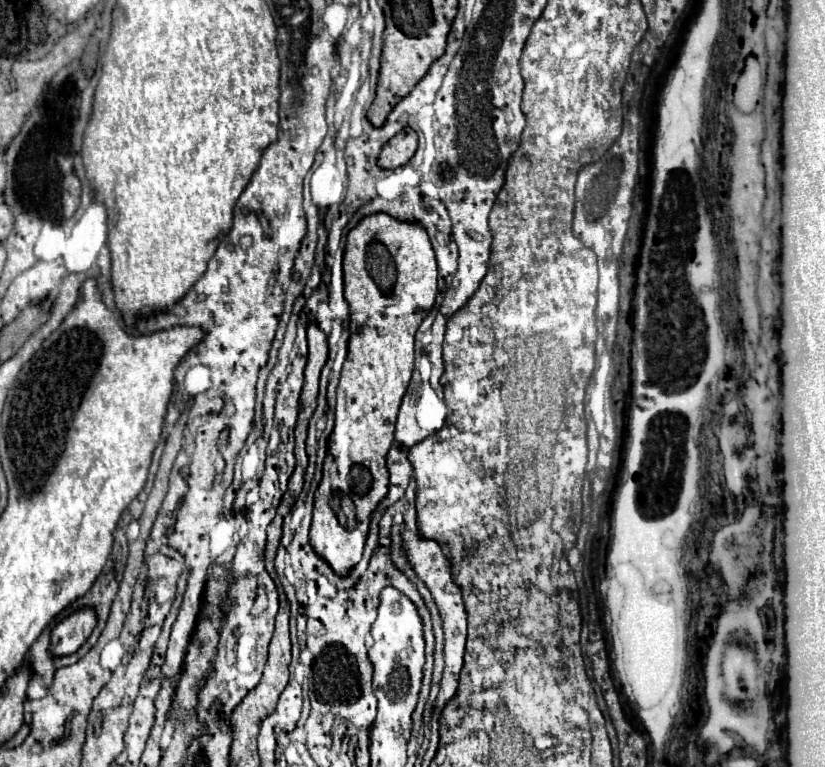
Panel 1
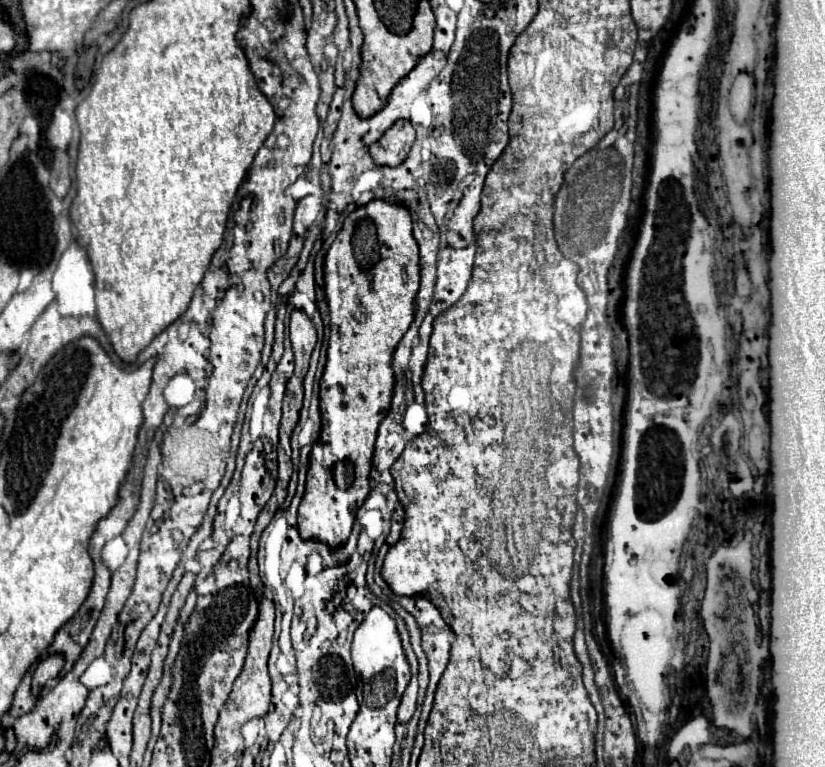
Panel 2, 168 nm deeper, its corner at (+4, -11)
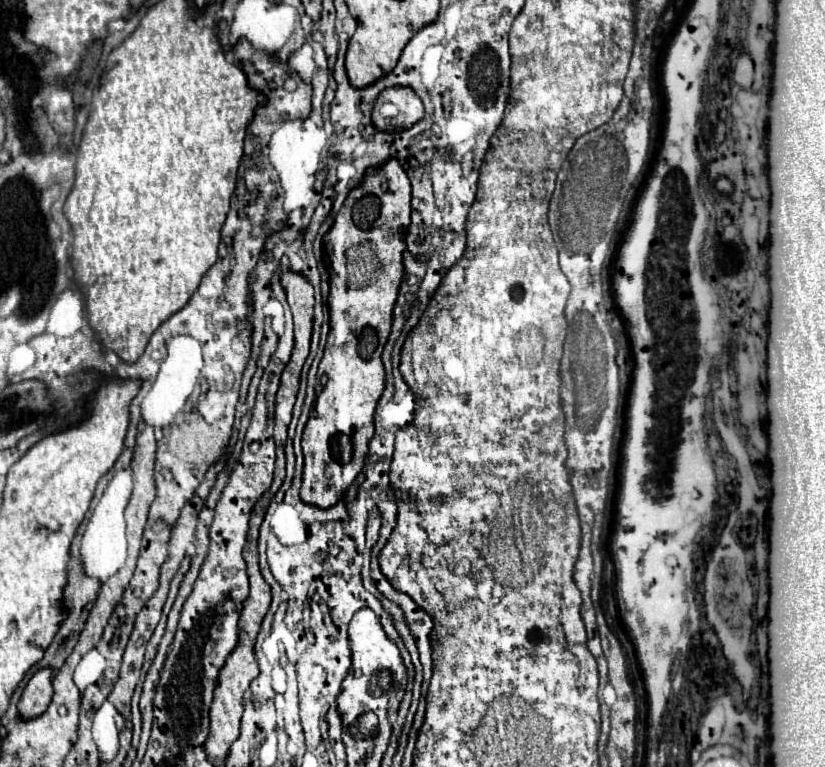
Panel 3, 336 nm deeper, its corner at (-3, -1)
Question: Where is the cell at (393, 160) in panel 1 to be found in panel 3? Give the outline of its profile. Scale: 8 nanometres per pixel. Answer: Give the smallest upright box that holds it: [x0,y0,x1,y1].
[373,88,423,134]

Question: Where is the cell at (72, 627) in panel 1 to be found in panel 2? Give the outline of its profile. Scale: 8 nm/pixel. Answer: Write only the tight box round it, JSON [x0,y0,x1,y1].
[32,654,64,696]

